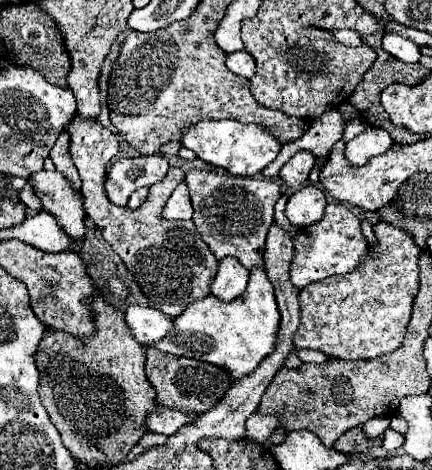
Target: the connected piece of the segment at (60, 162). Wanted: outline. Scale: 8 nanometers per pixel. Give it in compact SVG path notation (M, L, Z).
M65 128L65 130L61 130L61 134L59 134L59 138L57 138L55 146L51 148L49 158L53 160L55 168L57 168L59 172L63 172L63 174L71 180L71 184L75 184L75 188L81 188L79 172L77 172L77 168L75 168L75 164L73 164L71 156L69 156L69 138L71 138L71 136L69 136L67 128Z

